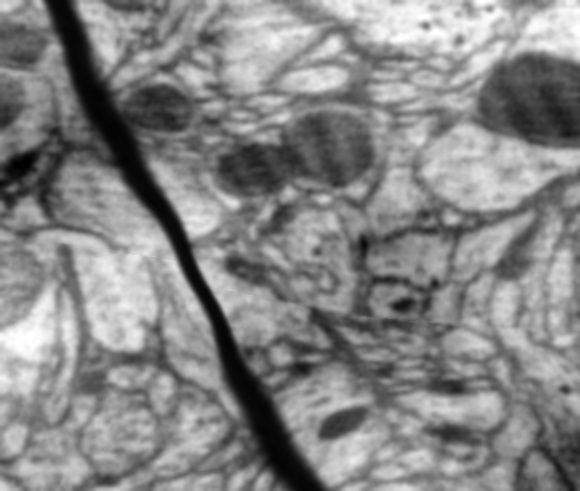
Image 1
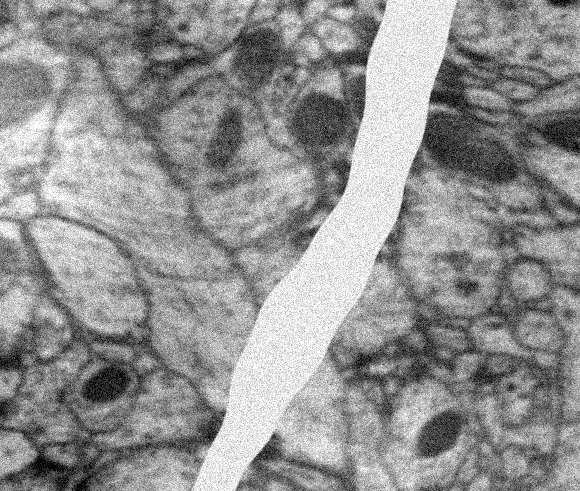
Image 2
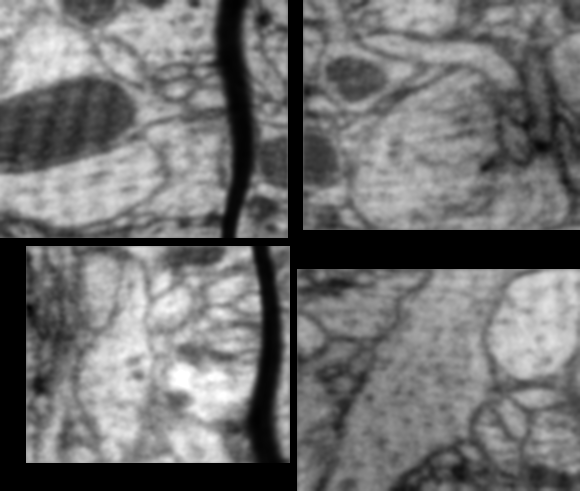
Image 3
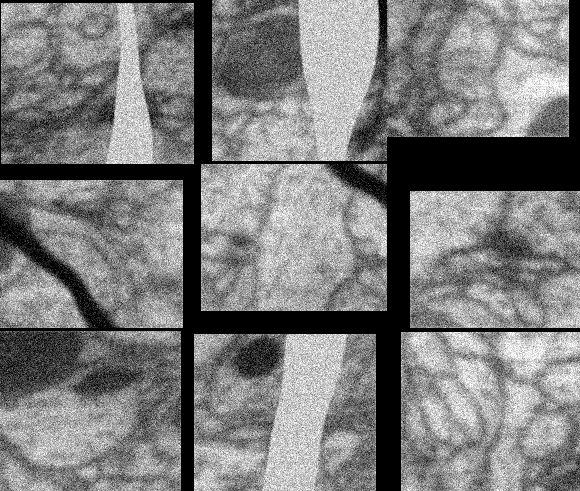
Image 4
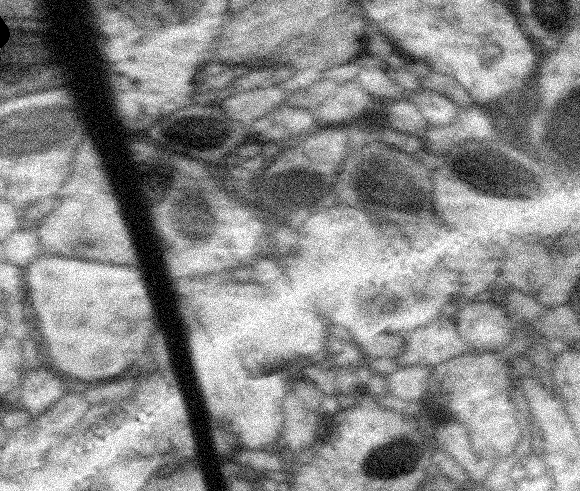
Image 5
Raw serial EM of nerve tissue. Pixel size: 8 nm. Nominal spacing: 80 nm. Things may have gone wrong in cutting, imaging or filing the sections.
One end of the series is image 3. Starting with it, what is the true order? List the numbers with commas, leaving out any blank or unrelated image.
3, 1, 4, 2, 5

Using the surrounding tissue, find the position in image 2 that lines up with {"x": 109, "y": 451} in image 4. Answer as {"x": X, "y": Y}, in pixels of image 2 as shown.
{"x": 574, "y": 199}

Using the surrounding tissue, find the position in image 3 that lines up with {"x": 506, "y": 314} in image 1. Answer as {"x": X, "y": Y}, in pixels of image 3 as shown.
{"x": 103, "y": 294}

